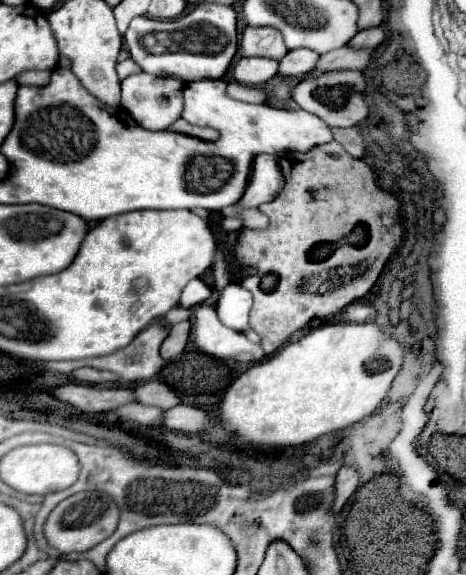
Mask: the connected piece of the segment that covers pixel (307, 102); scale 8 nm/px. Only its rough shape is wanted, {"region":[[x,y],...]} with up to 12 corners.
{"region":[[358,70],[304,78],[292,100],[328,126],[370,114]]}

